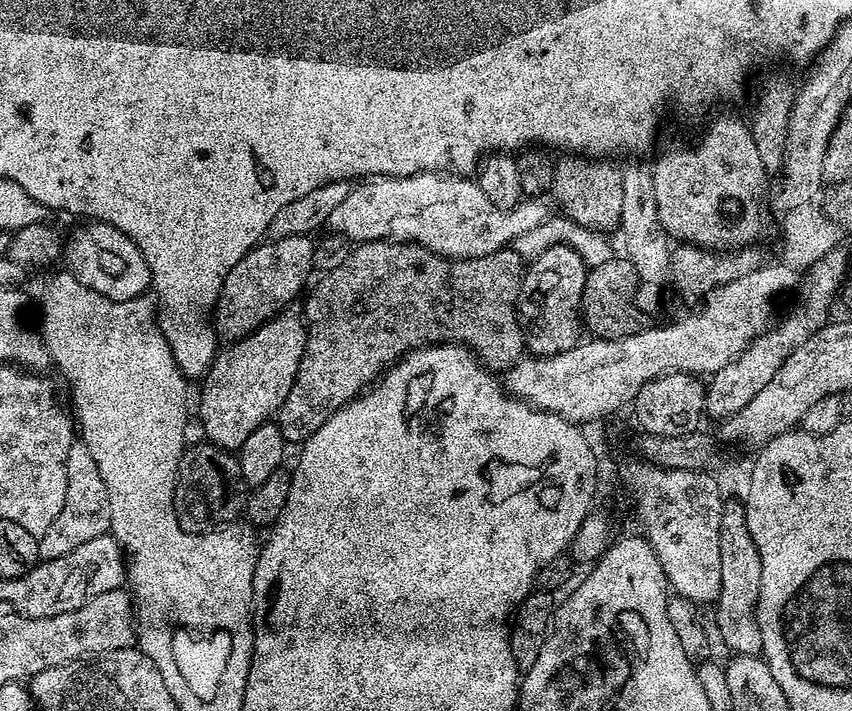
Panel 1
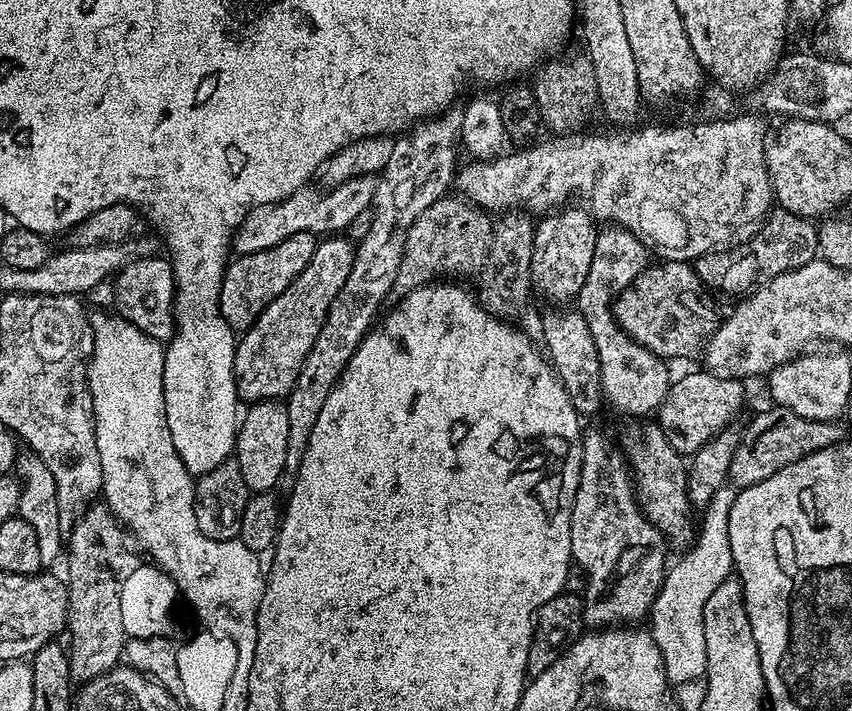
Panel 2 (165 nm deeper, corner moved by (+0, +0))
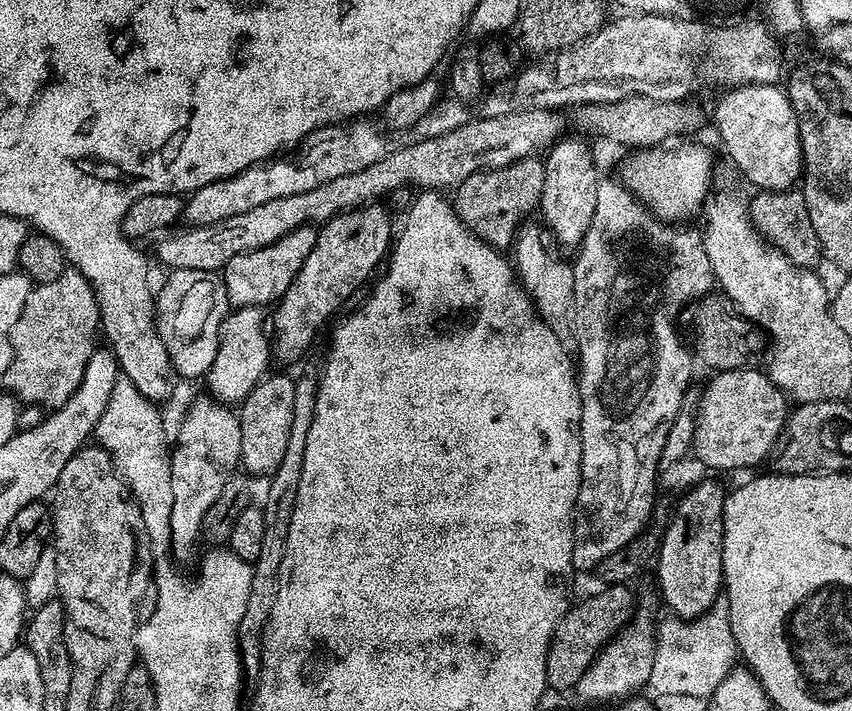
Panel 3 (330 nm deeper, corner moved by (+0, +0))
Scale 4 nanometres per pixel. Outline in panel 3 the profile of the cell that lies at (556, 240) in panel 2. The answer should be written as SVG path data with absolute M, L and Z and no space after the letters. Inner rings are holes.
M565 135L563 138L556 141L555 144L551 145L547 149L546 159L544 160L544 173L546 174L546 182L542 186L542 194L540 195L540 207L538 209L539 215L544 215L543 223L546 225L548 223L548 228L552 231L552 236L557 240L558 243L561 244L564 248L572 248L571 250L579 249L580 244L586 238L586 230L590 230L590 222L594 218L594 206L598 202L598 186L600 185L600 180L598 179L598 175L596 176L596 164L592 161L592 152L588 149L588 144L584 140L579 140L576 136L568 136Z

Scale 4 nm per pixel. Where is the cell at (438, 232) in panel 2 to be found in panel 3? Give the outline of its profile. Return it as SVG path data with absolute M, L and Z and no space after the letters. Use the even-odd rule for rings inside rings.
M535 155L523 156L521 160L516 160L505 168L485 168L482 172L470 174L462 183L455 185L454 207L460 215L460 223L465 224L473 236L485 240L492 248L508 250L513 247L520 225L525 223L526 218L531 217L528 216L531 212L535 213L539 209L540 195L545 182L544 160Z

